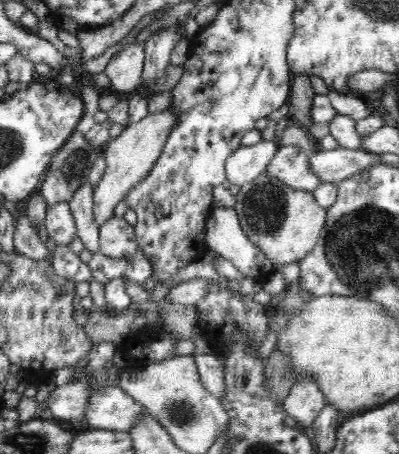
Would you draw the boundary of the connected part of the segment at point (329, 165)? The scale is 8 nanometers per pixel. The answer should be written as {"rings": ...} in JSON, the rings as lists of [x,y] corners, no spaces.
{"rings":[[[337,149],[319,151],[309,156],[314,176],[322,183],[337,184],[380,164],[379,156],[364,150]]]}

